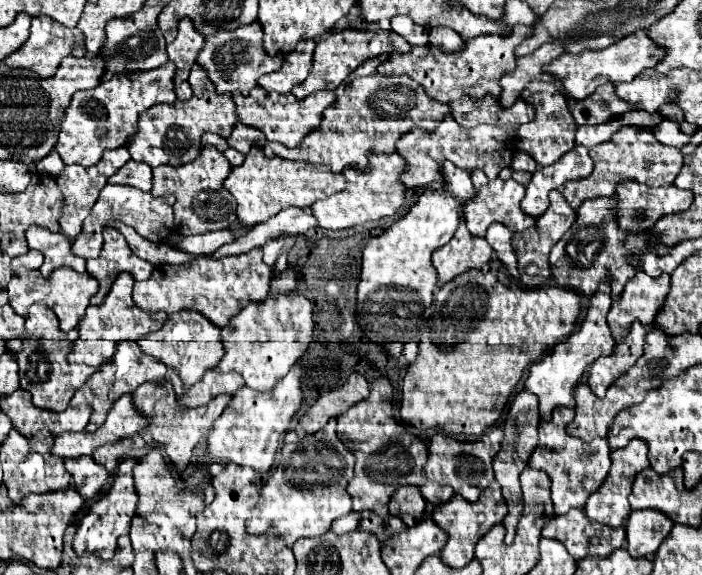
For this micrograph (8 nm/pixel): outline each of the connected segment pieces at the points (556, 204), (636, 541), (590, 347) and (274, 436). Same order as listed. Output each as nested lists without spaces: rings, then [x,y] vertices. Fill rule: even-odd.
[[[558,189],[550,191],[550,207],[546,209],[546,213],[542,217],[536,219],[536,229],[538,231],[522,231],[522,233],[516,233],[514,235],[514,247],[516,247],[516,253],[518,253],[518,269],[520,269],[520,281],[524,285],[542,285],[550,279],[550,265],[548,265],[548,253],[550,249],[560,241],[560,237],[570,229],[570,225],[576,221],[576,211],[568,205],[568,201],[562,197],[562,193]],[[534,263],[538,267],[538,275],[530,277],[526,275],[526,267]]]
[[[640,509],[630,513],[630,521],[626,527],[628,553],[632,557],[654,557],[656,549],[664,541],[664,537],[674,527],[674,521],[658,511],[658,509]]]
[[[602,281],[600,287],[596,289],[596,293],[590,299],[590,309],[582,321],[582,327],[572,333],[568,337],[568,341],[560,343],[554,347],[554,351],[550,355],[546,355],[542,361],[534,363],[530,367],[530,377],[526,379],[526,389],[530,393],[536,393],[538,401],[540,401],[540,417],[548,419],[550,413],[556,407],[574,407],[574,387],[580,381],[580,377],[584,375],[584,371],[598,359],[598,357],[608,357],[614,353],[616,341],[612,337],[612,331],[606,323],[606,315],[610,309],[612,297],[610,297],[610,283]]]
[[[296,361],[290,373],[284,375],[280,381],[276,381],[274,389],[262,391],[262,393],[250,393],[248,387],[242,387],[238,393],[234,393],[226,413],[222,413],[214,421],[214,427],[210,429],[210,437],[208,437],[210,457],[204,457],[202,463],[204,465],[236,463],[236,465],[252,467],[254,471],[266,473],[274,463],[282,433],[288,431],[294,413],[300,409],[304,401],[304,393],[302,393],[304,373],[306,373],[304,363]]]

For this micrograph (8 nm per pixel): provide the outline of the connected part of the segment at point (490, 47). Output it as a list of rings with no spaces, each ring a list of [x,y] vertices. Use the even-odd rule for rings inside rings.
[[[514,25],[510,35],[478,35],[464,43],[464,49],[460,51],[442,51],[436,45],[416,45],[408,53],[392,51],[386,61],[380,63],[378,73],[392,73],[392,75],[410,75],[414,81],[418,81],[422,87],[426,87],[426,93],[434,97],[436,101],[450,103],[454,101],[454,95],[468,93],[474,97],[484,97],[490,93],[492,97],[500,97],[502,87],[500,79],[504,73],[512,73],[516,69],[516,47],[526,41],[532,35],[532,27],[528,25]]]

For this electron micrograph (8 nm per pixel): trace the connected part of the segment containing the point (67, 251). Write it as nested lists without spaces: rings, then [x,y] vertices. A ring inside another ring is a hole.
[[[32,225],[26,231],[26,241],[30,249],[38,249],[44,253],[44,265],[40,267],[42,277],[48,277],[56,267],[72,267],[76,271],[86,271],[86,261],[72,253],[72,243],[64,233],[52,233],[38,225]]]

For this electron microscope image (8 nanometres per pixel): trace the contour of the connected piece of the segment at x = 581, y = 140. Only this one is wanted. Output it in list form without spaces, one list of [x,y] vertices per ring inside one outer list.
[[[622,115],[616,119],[610,119],[606,123],[600,123],[600,125],[580,125],[576,131],[576,143],[584,145],[586,149],[592,149],[594,145],[608,141],[610,135],[622,125],[624,125]]]

